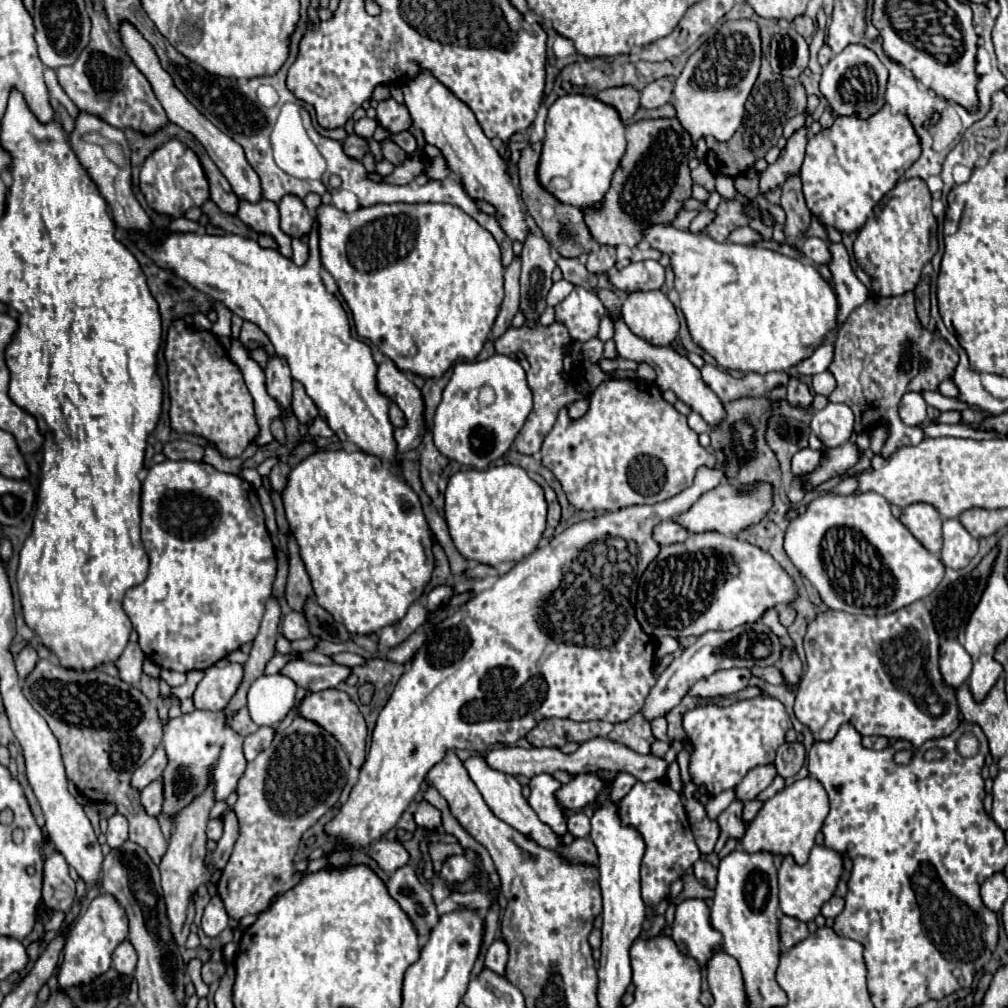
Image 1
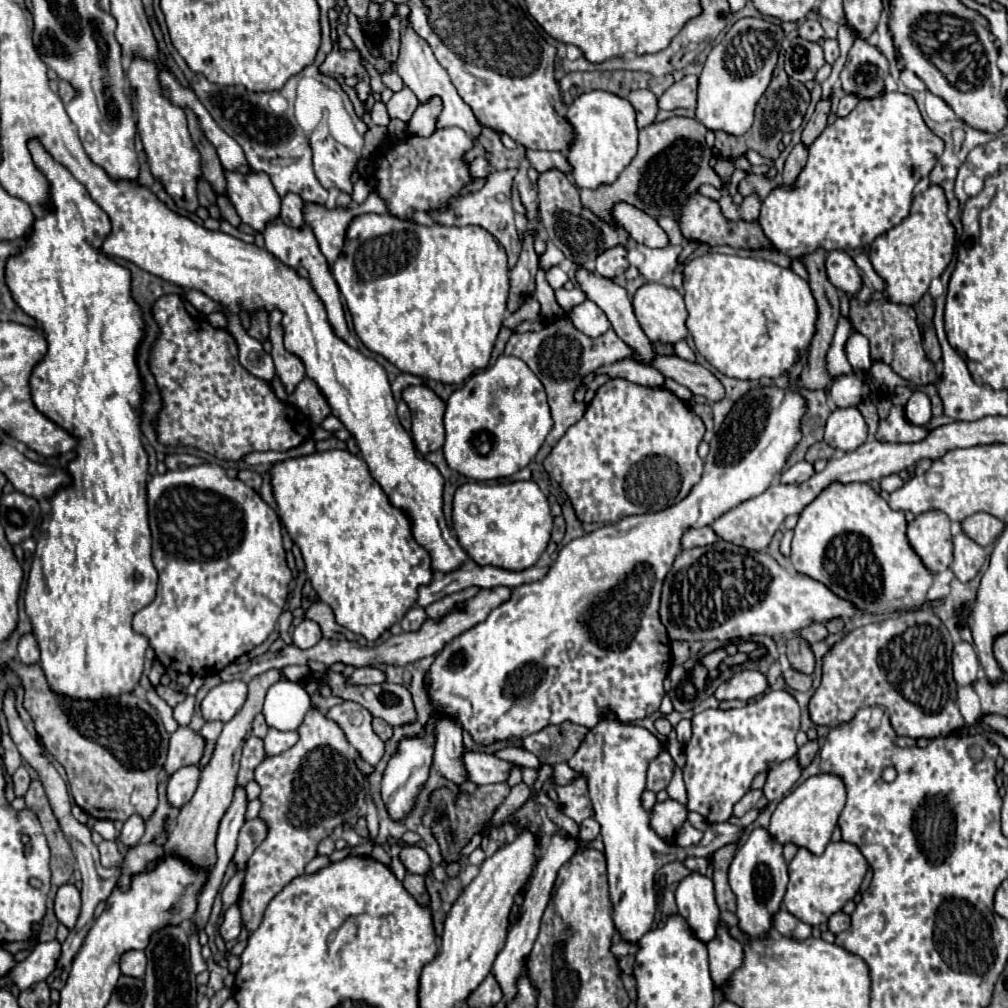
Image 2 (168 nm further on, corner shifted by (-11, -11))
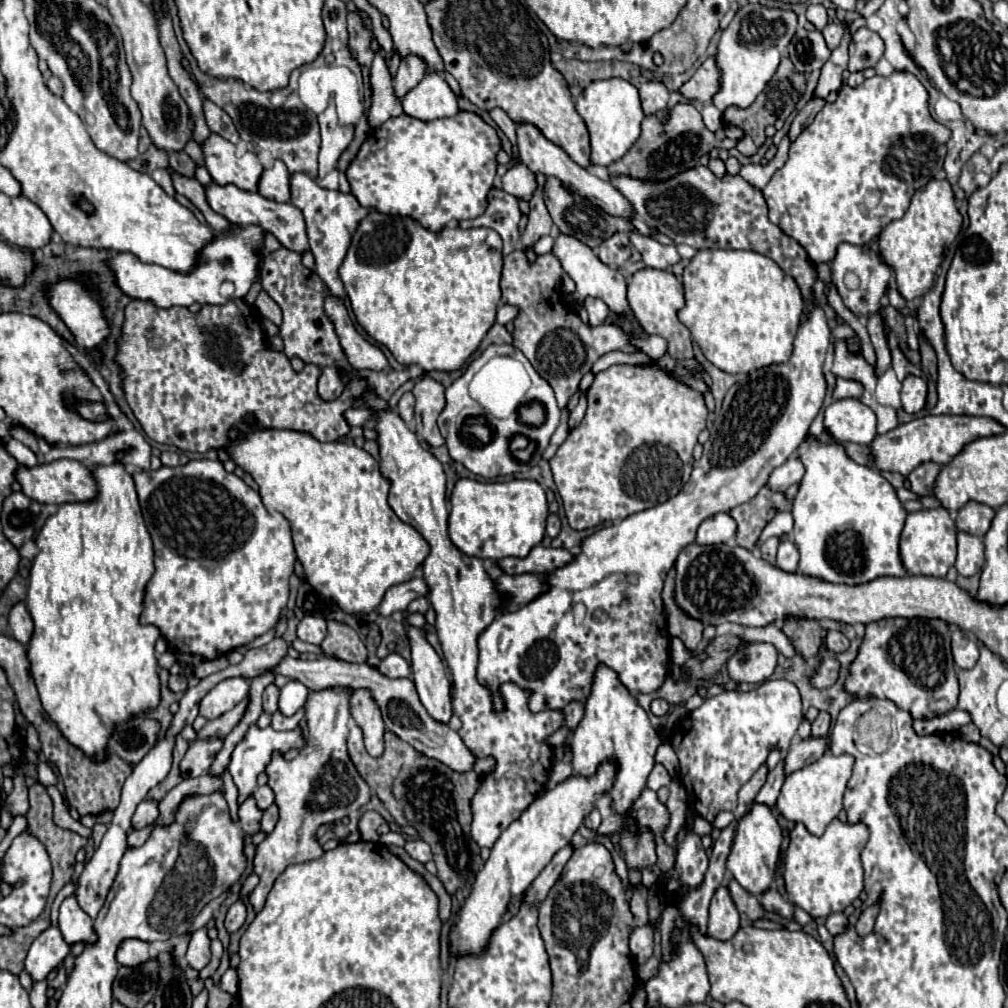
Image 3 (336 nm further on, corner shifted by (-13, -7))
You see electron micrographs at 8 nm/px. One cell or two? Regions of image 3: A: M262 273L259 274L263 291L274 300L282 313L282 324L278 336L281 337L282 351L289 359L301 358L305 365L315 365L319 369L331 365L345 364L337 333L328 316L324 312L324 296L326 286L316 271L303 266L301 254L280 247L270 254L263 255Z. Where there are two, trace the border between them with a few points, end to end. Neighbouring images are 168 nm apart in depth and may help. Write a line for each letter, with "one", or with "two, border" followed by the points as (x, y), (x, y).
A: one

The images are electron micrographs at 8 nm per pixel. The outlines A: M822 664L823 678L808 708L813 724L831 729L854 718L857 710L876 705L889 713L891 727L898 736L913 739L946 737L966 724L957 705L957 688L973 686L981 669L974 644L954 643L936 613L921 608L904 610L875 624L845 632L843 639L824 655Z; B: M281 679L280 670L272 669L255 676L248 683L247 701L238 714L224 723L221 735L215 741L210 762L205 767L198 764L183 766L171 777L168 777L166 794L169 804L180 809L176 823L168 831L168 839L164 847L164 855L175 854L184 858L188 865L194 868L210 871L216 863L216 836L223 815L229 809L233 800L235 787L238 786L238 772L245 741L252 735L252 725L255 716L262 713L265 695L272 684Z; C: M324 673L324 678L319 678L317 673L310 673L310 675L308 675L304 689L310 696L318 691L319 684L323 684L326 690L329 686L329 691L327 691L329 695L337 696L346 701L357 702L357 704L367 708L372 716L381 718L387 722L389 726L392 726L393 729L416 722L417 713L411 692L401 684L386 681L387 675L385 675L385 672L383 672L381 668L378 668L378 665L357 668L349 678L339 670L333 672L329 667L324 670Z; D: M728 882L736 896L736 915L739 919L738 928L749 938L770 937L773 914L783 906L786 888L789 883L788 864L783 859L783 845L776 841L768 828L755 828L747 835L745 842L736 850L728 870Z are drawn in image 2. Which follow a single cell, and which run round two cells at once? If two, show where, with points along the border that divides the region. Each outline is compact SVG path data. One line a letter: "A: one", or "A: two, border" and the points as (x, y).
A: two, border (954, 643), (949, 661), (951, 663), (953, 679), (958, 685)
B: two, border (204, 767), (201, 770), (198, 784), (190, 799), (179, 808)
C: two, border (348, 678), (347, 681), (350, 684), (374, 684), (386, 681)
D: one

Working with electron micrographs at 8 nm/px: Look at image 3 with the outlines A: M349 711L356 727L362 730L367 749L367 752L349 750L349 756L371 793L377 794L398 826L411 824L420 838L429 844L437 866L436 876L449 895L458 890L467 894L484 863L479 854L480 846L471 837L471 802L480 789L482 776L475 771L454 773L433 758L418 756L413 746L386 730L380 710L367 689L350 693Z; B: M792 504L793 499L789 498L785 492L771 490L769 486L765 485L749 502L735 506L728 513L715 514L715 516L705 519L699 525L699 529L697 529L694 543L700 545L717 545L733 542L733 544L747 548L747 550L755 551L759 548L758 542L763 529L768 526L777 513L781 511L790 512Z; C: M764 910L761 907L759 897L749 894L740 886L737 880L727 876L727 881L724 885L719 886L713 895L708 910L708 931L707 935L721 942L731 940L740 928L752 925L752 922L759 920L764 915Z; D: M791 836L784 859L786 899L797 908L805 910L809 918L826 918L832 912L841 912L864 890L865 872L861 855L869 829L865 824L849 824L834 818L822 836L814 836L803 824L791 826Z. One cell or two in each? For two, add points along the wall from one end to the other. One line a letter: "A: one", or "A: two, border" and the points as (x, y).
A: two, border (386, 730), (383, 733), (383, 752), (377, 757), (366, 752)
B: two, border (728, 513), (736, 524), (733, 541)
C: two, border (725, 883), (734, 905), (742, 926)
D: one

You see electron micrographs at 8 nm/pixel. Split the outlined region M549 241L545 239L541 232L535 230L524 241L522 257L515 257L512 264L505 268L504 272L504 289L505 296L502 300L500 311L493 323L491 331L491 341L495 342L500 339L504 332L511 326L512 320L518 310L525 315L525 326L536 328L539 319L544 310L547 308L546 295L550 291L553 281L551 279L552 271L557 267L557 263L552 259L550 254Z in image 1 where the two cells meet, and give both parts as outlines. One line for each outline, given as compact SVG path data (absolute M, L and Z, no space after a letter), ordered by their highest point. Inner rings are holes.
M537 230L528 235L523 244L519 310L525 315L528 328L538 326L540 316L547 308L546 295L553 285L552 271L557 267L550 248L549 241Z
M515 257L512 264L505 268L504 272L504 289L505 296L502 300L500 311L493 323L491 331L491 341L495 342L500 339L504 332L511 326L512 320L519 310L521 299L521 287L519 277L521 275L521 258Z

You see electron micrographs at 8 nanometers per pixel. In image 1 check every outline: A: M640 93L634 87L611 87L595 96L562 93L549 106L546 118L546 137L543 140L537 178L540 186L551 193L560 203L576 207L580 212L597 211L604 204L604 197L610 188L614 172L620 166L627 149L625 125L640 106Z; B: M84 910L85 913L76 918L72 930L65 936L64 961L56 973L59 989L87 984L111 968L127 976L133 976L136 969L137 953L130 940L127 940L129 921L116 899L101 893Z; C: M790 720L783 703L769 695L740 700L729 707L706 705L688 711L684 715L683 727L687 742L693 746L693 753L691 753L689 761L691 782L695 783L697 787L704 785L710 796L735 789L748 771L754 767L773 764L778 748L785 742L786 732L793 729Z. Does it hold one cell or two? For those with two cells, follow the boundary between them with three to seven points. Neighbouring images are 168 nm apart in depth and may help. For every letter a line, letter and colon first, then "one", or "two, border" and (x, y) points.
A: two, border (594, 96), (609, 104), (623, 121)
B: two, border (126, 940), (111, 953), (111, 967)
C: one

